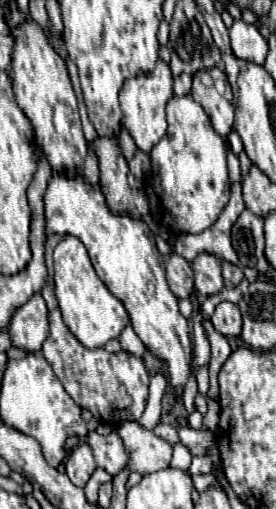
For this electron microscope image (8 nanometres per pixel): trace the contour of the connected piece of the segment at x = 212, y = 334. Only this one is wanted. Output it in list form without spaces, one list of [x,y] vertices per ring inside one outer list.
[[[208,319],[202,321],[202,327],[208,333],[208,341],[210,341],[210,349],[212,349],[212,357],[210,357],[210,365],[208,365],[208,369],[210,369],[210,389],[208,389],[208,397],[210,399],[216,399],[218,397],[218,379],[216,377],[218,377],[218,371],[220,371],[222,363],[232,353],[232,347],[230,347],[228,339],[222,333],[218,333]]]

